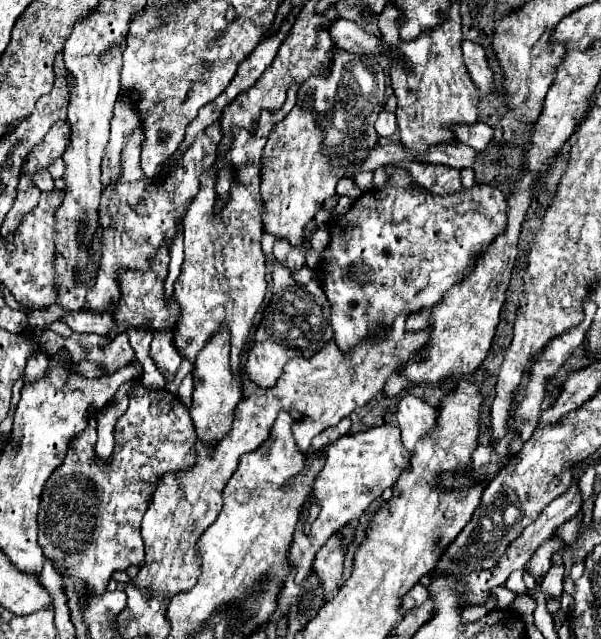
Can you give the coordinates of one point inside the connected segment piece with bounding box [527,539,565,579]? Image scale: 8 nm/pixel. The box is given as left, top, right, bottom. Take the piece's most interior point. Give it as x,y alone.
541,561

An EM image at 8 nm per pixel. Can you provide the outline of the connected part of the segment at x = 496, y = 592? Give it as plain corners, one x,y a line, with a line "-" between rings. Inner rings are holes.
503,586
494,587
491,590
492,595
496,598
496,607
498,609
509,609
510,604
514,601
517,594

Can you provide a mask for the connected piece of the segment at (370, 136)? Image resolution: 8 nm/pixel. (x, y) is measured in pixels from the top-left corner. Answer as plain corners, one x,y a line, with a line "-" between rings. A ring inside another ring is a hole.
339,49
339,53
331,59
331,71
325,77
311,77
303,87
297,91
297,105
291,113
275,125
271,131
269,141
265,145
265,159
263,159
263,175
261,175
261,191
265,201
263,223
265,232
277,236
277,239
289,241
293,247
303,243
305,225
315,219
315,215
323,209
325,199
333,197
337,191
337,183
347,175
349,167
361,165
369,149
373,149
379,141
375,131
377,115
385,107
385,73
381,63
371,63
371,57
355,55
349,51

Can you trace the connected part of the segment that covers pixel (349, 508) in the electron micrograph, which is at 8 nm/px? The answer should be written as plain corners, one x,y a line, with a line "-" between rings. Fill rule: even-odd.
381,425
369,431
361,431
355,435
343,435
337,441
325,445
319,451
313,451
307,457
307,465
311,467
315,459
323,459
325,465
317,473
311,493
301,509
301,517
297,529
293,533
293,541
287,551
287,565
295,569
295,583
303,583
309,575
313,559
323,543
337,531
341,531
349,521
359,519
363,511
377,499
387,487
393,487
397,477
409,467
411,453
401,443
401,431
393,425
-
311,503
321,505
319,517
313,521
311,529
305,531
305,523
309,519

